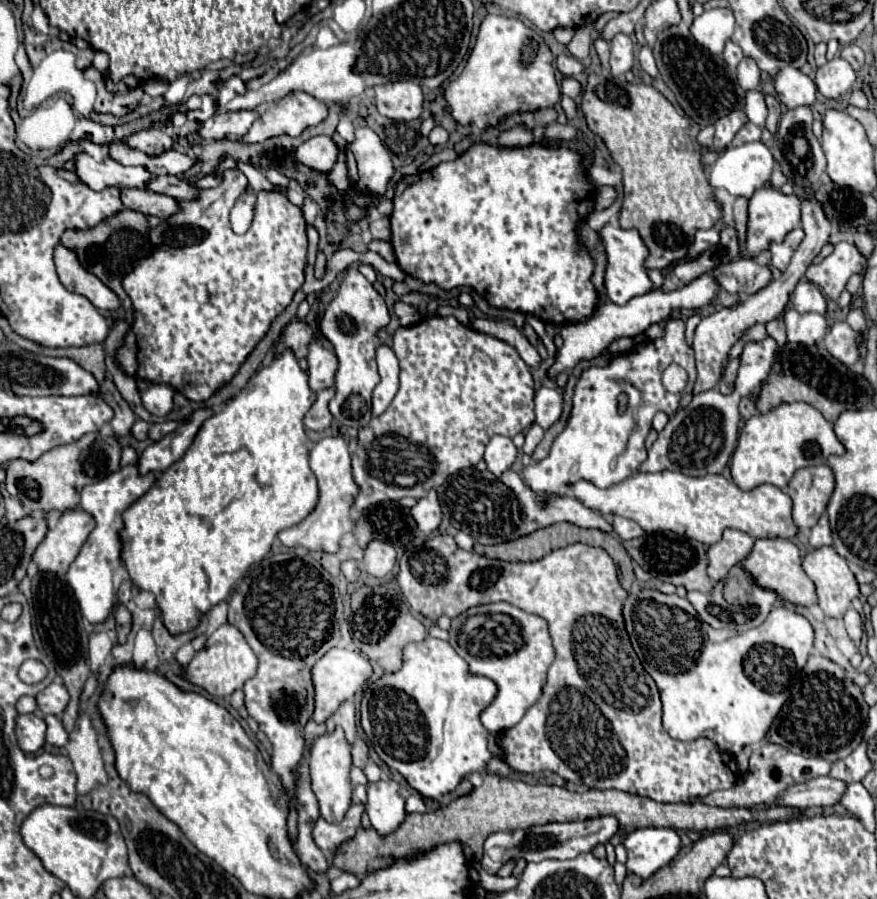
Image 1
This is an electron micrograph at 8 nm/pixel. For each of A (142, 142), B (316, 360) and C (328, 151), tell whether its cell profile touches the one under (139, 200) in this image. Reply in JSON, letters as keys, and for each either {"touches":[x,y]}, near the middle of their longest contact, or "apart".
{"A":"apart","B":"apart","C":"apart"}

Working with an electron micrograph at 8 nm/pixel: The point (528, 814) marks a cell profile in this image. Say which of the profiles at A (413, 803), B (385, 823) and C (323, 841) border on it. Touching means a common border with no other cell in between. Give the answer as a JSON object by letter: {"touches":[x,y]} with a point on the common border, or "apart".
{"A":{"touches":[417,812]},"B":{"touches":[389,832]},"C":{"touches":[347,840]}}

